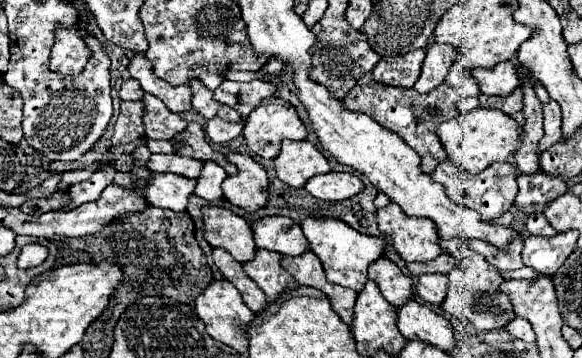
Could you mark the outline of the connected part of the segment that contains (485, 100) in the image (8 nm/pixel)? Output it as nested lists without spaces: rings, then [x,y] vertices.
[[[521,86],[515,88],[515,92],[511,92],[509,96],[479,96],[479,104],[481,104],[481,108],[497,108],[497,110],[509,114],[521,126],[525,124],[523,90],[521,90]]]

